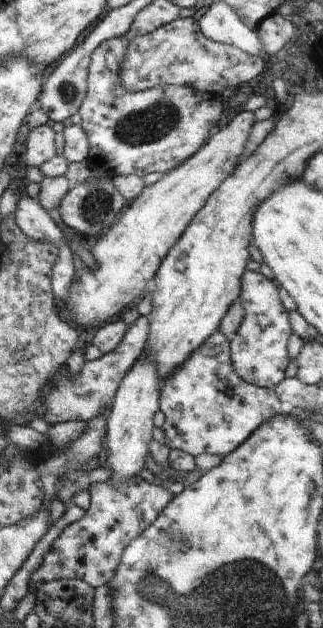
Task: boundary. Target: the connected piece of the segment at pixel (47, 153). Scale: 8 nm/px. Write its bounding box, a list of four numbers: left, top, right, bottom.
[24,126,56,167]

